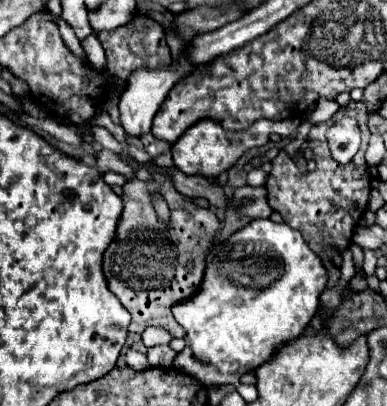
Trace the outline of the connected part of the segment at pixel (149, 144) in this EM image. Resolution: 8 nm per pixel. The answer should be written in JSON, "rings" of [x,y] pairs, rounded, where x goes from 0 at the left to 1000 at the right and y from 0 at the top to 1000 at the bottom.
{"rings":[[[382,325],[382,330],[362,335],[362,345],[367,345],[372,369],[377,369],[377,374],[382,374],[393,389],[403,389],[408,379],[419,379],[424,369],[434,369],[434,365],[439,365],[439,355],[434,355],[434,350],[424,350],[424,345],[403,340],[393,325]]]}

